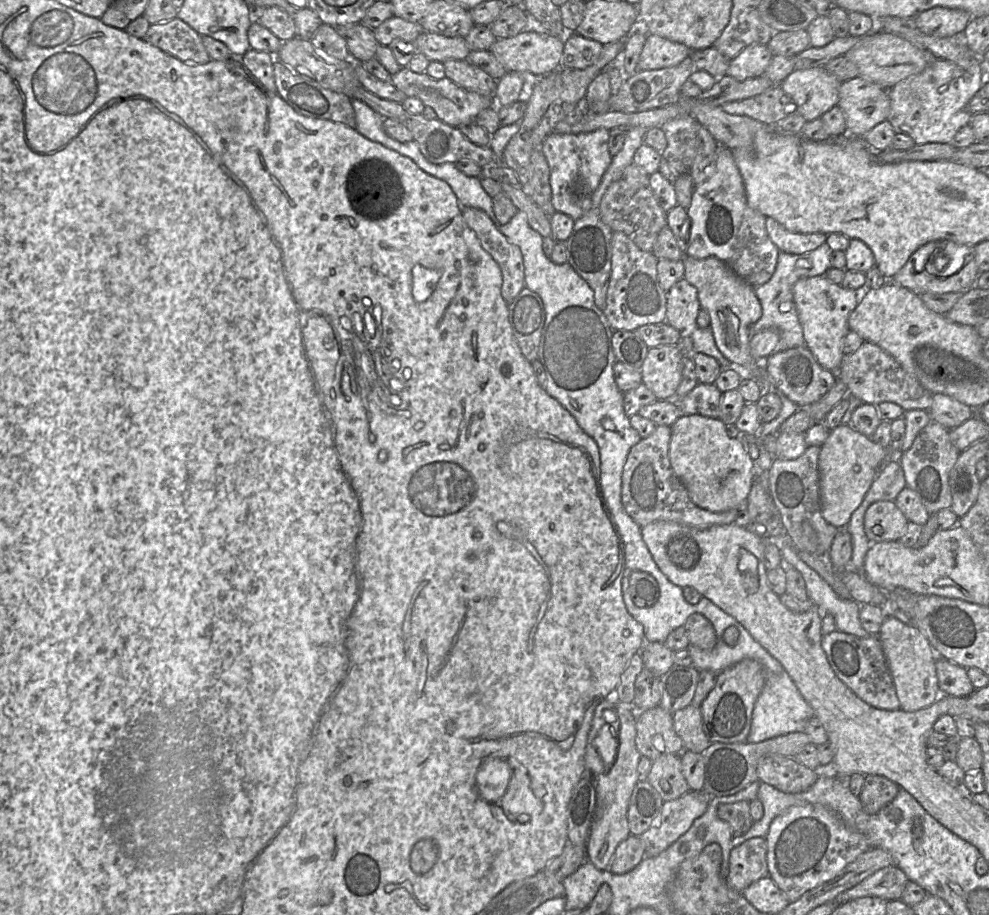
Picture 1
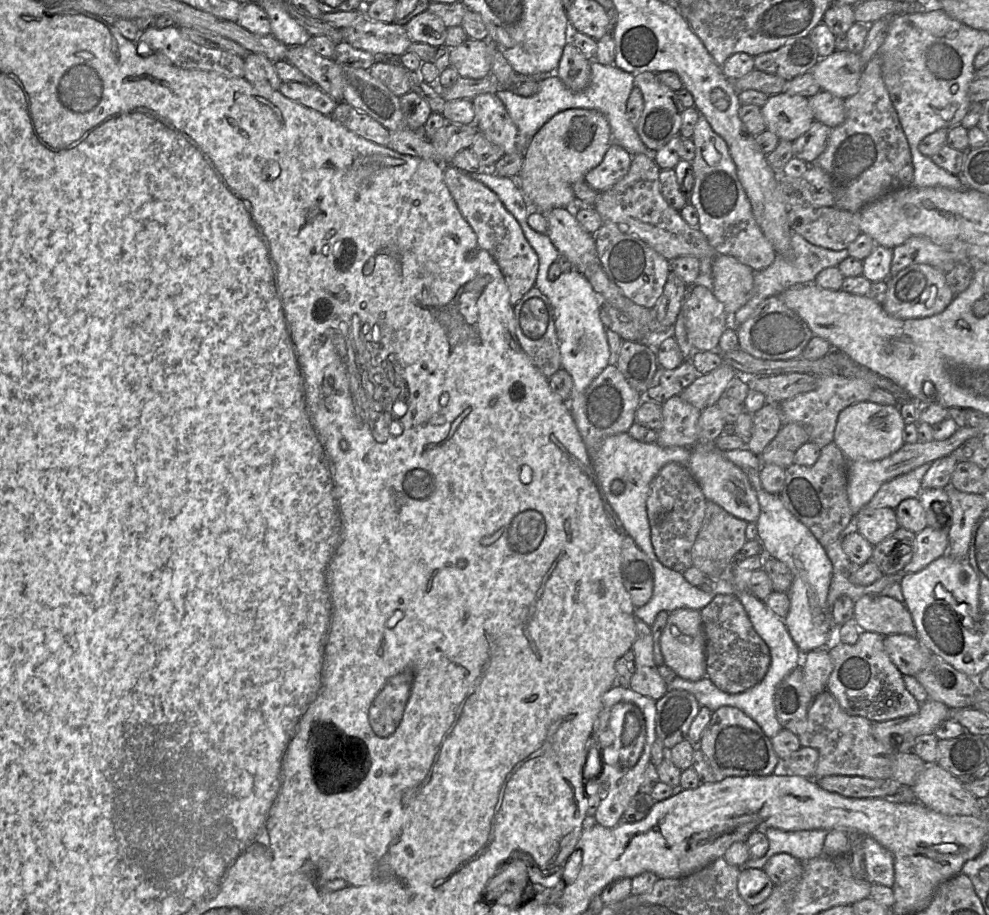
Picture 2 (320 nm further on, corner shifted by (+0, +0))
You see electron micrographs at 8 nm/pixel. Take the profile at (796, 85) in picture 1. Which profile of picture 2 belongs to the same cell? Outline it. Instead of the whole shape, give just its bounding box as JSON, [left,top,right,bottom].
[761,92,815,142]

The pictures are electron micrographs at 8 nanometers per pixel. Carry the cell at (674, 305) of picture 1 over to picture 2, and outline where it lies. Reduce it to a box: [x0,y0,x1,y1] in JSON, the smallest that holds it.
[682,286,730,351]

